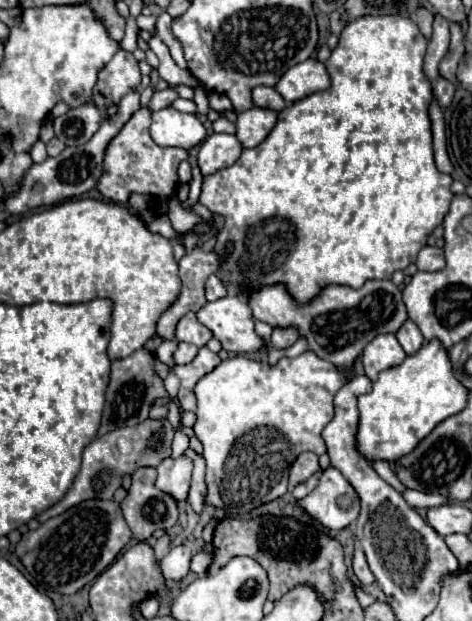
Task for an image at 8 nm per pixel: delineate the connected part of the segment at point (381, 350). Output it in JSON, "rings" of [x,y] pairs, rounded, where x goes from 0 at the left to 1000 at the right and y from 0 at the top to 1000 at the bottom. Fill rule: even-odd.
{"rings":[[[820,536],[820,539],[803,539],[794,543],[769,565],[765,585],[773,594],[773,604],[786,614],[799,614],[799,604],[824,591],[837,591],[845,585],[858,581],[858,565],[850,562],[845,549],[837,539]]]}

